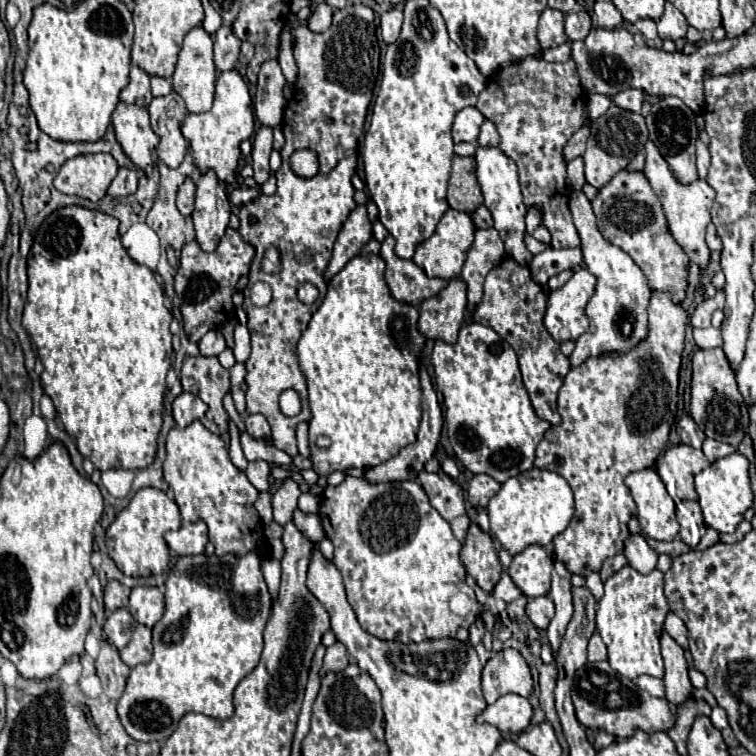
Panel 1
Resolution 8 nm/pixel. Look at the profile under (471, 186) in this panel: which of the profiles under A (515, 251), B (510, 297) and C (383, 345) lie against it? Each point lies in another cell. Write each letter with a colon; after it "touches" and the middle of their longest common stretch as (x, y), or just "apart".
A: touches (477, 180)
B: apart
C: apart

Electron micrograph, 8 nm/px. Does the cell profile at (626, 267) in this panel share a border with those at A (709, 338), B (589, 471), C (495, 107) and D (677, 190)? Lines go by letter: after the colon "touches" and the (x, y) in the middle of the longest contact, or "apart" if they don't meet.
A: apart
B: touches (631, 348)
C: touches (573, 222)
D: apart

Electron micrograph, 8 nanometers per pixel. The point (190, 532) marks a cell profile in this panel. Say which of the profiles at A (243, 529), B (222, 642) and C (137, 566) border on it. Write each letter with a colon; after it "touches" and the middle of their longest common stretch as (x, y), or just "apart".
A: touches (204, 522)
B: touches (191, 554)
C: touches (166, 541)

